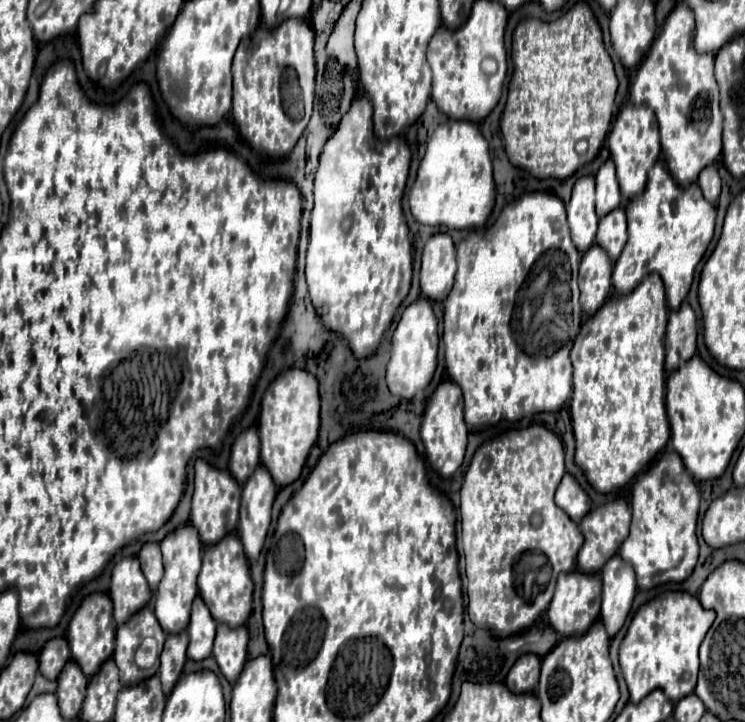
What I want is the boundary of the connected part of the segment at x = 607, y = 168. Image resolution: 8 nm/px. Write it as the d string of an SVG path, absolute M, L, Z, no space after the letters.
M608 159L596 173L596 213L604 217L608 211L620 207L620 185L616 185L616 165Z

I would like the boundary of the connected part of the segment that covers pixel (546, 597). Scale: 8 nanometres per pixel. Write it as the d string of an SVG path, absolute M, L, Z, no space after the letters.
M534 423L524 429L510 429L498 439L486 441L474 453L460 489L462 543L466 555L468 577L468 617L476 627L496 631L498 637L508 637L528 629L538 615L550 605L556 577L572 571L584 537L560 507L554 503L554 491L566 473L564 447L554 431Z

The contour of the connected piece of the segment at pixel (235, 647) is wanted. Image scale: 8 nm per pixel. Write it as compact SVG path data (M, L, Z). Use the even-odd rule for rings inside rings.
M218 625L214 641L214 657L222 675L234 683L248 659L246 653L248 631L246 629L228 629L228 625Z

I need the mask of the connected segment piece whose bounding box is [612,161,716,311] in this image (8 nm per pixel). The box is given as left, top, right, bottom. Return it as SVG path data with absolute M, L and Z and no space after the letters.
M658 161L648 173L648 185L640 197L626 203L628 217L628 241L614 263L612 285L618 293L630 293L648 273L658 273L666 287L666 299L670 309L678 309L694 279L696 265L706 253L714 237L716 207L704 201L696 183L684 189L672 181L668 167Z

